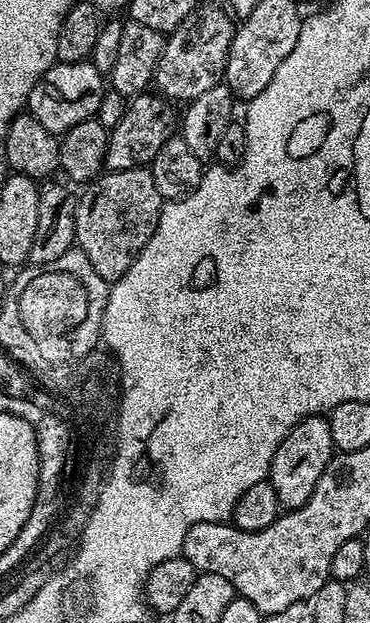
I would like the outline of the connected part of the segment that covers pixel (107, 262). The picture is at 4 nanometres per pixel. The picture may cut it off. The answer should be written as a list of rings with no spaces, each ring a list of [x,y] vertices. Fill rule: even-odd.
[[[149,167],[106,170],[82,191],[85,192],[77,199],[75,213],[75,243],[91,261],[95,273],[112,285],[125,276],[147,241],[151,241],[159,225],[163,200],[159,189],[155,189],[155,177]]]

